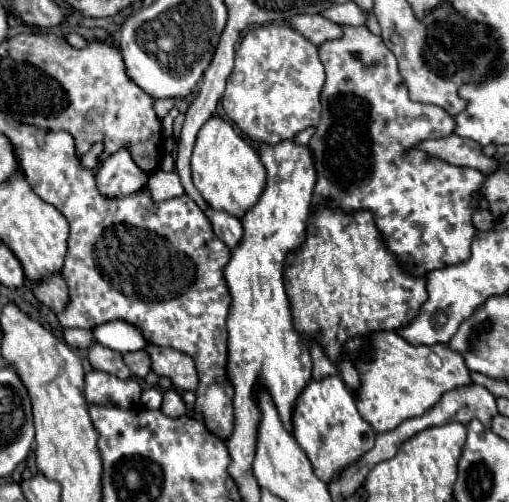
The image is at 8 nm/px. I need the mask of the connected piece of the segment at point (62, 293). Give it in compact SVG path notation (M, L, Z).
M59 273L43 279L41 283L31 285L31 283L27 281L25 285L31 287L33 295L35 295L43 305L47 305L49 309L53 309L55 313L65 311L65 305L67 305L67 301L69 301L69 289L67 289L65 279L63 279Z

